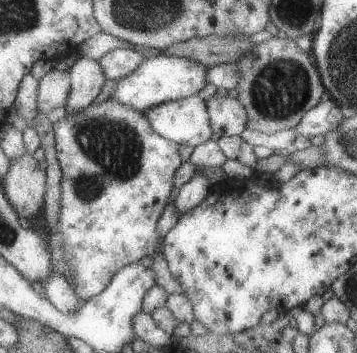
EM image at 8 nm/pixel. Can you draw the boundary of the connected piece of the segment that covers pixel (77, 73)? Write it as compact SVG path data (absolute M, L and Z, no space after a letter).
M78 57L66 70L69 75L70 91L66 98L65 113L72 115L72 111L82 111L84 107L93 103L106 77L98 61L88 57Z

